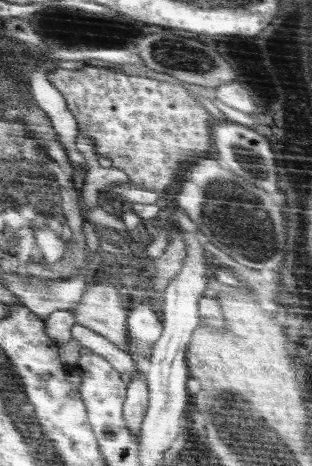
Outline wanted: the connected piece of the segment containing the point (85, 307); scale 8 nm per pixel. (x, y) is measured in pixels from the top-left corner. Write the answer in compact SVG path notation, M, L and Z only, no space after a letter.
M107 276L102 281L87 287L77 306L70 310L76 324L91 329L127 353L130 336L126 318L129 310L122 307L115 284L114 279Z

